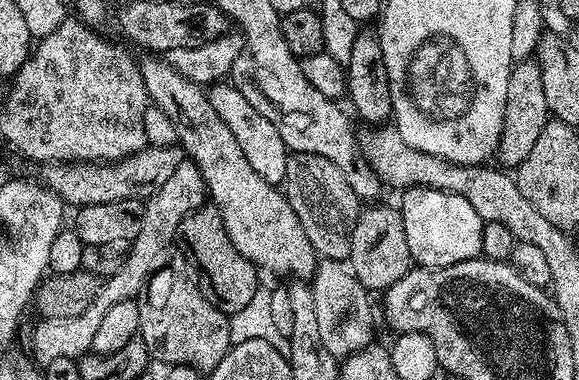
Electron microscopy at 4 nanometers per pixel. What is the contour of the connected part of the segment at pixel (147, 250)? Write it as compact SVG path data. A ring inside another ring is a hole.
M190 159L179 164L162 189L149 196L144 203L143 224L139 234L130 243L128 260L115 275L106 277L98 287L95 301L81 315L71 319L40 319L33 330L31 344L36 358L41 364L54 361L55 358L71 357L80 359L93 346L96 328L112 306L119 302L136 299L155 270L162 269L173 255L179 224L184 217L197 211L207 200L205 180L198 167ZM173 247L173 249L171 249Z

